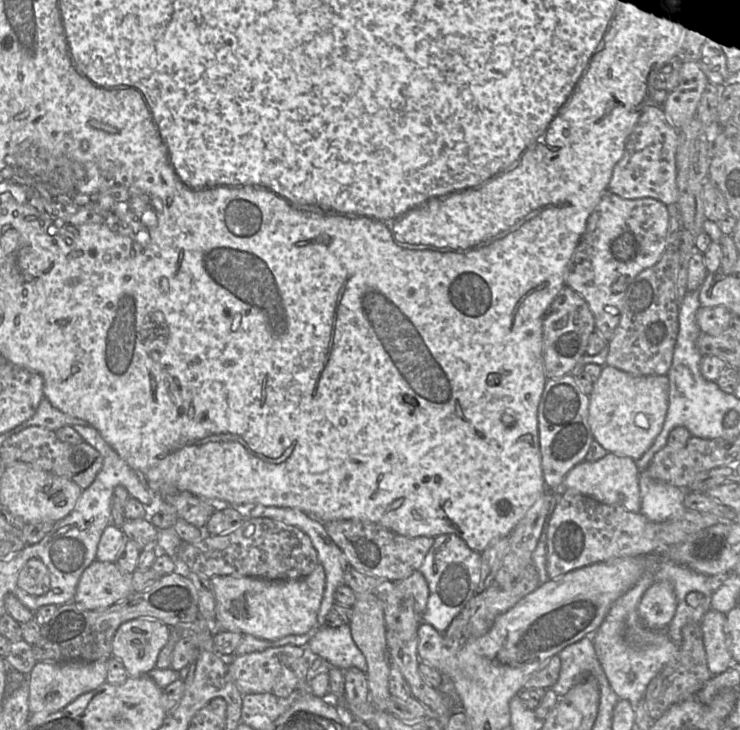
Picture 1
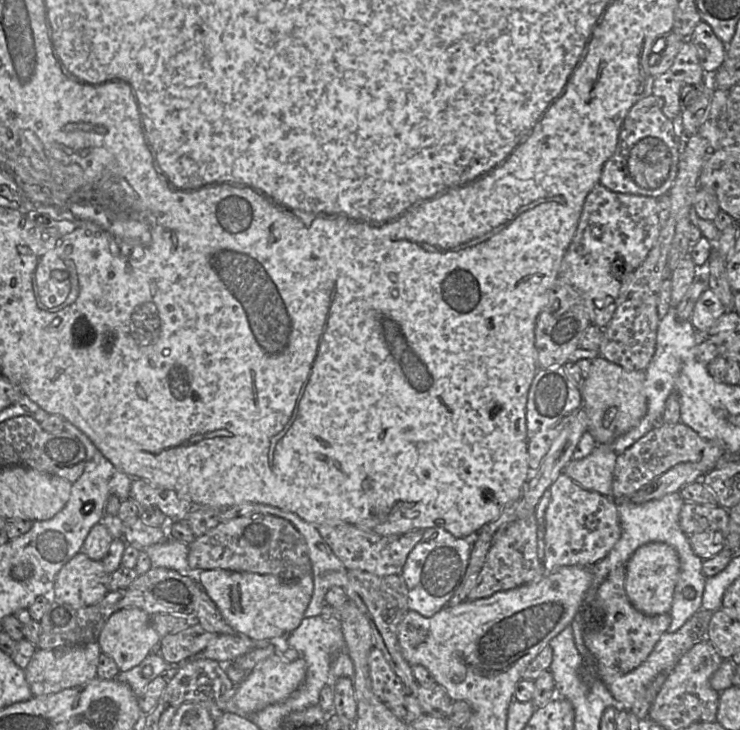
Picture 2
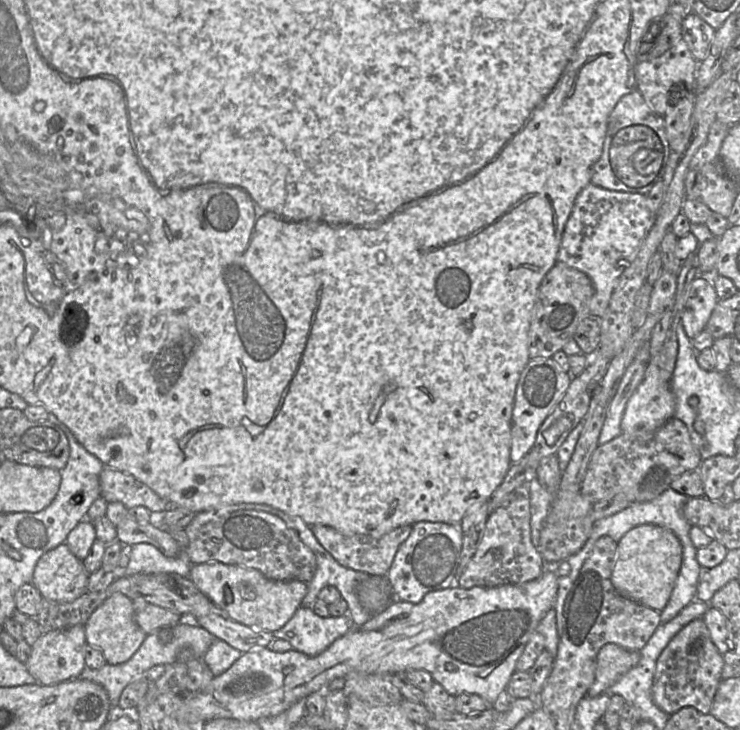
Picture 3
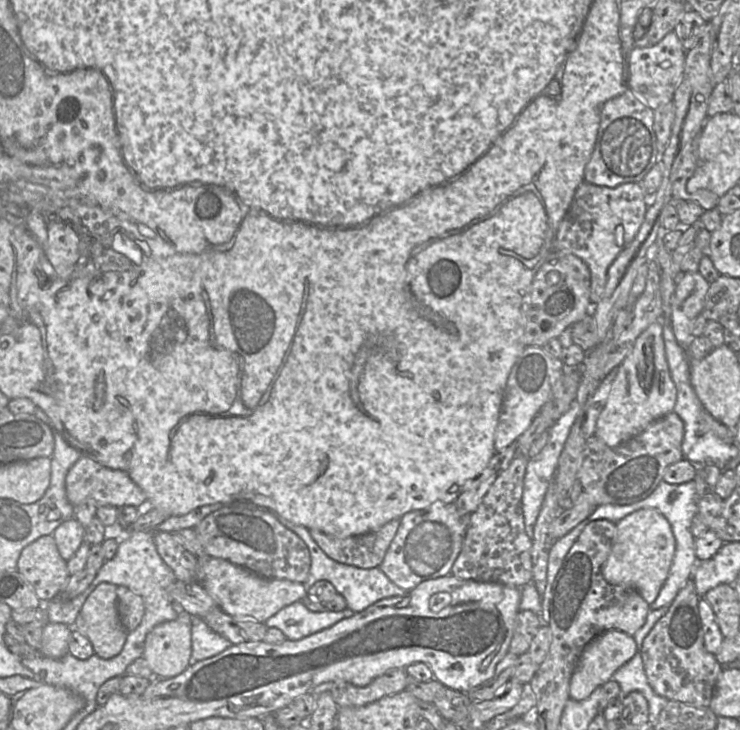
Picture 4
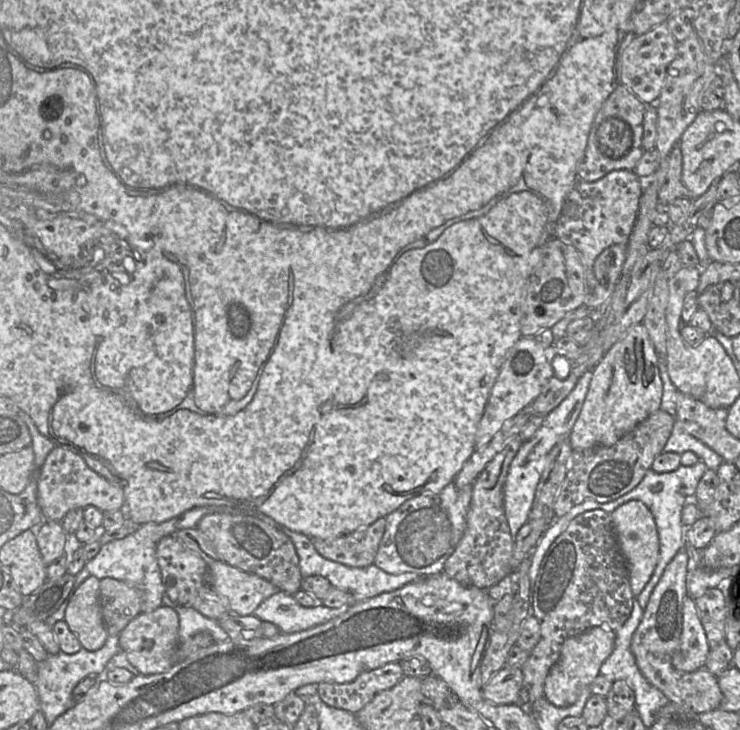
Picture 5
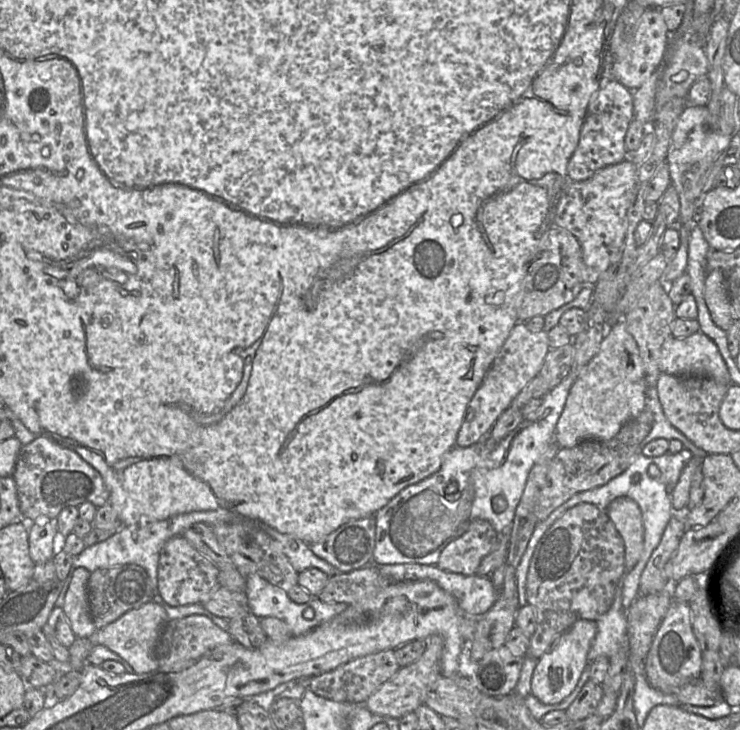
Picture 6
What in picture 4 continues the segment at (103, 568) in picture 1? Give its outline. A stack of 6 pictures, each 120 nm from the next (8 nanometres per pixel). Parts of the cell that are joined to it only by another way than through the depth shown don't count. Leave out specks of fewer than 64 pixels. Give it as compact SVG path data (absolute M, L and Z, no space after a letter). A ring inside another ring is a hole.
M51 535L41 536L22 551L16 571L31 585L41 602L53 600L66 586L70 574Z

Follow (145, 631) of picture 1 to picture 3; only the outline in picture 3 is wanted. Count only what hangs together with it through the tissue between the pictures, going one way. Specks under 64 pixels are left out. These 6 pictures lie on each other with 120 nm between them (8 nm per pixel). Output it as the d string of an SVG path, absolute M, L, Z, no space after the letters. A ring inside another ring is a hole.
M122 593L107 598L83 626L86 642L99 649L108 664L117 665L128 661L140 648L147 634L139 627L134 617L132 600Z

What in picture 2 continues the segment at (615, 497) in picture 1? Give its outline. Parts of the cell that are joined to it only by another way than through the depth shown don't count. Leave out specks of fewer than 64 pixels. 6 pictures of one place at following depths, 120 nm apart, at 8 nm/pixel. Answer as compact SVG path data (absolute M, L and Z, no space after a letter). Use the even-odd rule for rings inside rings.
M597 445L589 456L572 459L565 473L583 488L611 497L617 456L609 445Z

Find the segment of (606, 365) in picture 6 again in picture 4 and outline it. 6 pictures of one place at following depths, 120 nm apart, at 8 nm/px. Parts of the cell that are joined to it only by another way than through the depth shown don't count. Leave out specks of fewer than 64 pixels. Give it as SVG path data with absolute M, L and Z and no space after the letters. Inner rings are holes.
M651 324L637 338L633 349L613 371L608 397L596 421L594 436L615 447L645 430L655 420L673 412L677 391L665 355L664 324Z

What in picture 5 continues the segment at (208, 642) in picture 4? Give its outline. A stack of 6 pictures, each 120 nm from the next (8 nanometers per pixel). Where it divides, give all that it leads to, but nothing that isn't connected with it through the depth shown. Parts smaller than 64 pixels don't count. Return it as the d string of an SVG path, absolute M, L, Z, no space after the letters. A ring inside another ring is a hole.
M169 607L173 608L179 616L180 642L185 641L187 638L199 632L206 632L211 635L214 643L221 643L229 640L227 633L219 625L218 621L205 617L192 607Z

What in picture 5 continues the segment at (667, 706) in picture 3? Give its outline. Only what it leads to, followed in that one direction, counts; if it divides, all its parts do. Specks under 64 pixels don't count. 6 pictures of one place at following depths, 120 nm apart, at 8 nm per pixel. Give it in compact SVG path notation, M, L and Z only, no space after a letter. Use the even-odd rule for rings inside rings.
M688 545L682 547L665 567L644 608L642 620L632 638L631 650L645 678L671 702L687 707L694 713L704 713L719 708L722 692L718 678L704 667L684 672L672 665L672 654L680 644L682 633L683 603L688 596L690 551Z

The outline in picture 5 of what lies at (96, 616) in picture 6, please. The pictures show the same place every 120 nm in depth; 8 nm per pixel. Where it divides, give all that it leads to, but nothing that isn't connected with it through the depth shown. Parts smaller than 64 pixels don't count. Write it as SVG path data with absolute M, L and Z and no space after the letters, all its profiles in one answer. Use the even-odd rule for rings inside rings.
M100 579L99 601L108 635L118 635L128 623L141 613L144 594L126 582Z

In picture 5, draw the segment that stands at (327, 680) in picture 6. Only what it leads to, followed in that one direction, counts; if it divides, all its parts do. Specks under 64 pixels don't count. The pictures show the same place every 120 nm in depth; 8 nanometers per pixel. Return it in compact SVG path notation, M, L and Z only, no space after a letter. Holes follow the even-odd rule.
M391 662L363 672L349 683L319 683L318 696L328 706L356 714L378 693L394 687L404 676L400 663Z

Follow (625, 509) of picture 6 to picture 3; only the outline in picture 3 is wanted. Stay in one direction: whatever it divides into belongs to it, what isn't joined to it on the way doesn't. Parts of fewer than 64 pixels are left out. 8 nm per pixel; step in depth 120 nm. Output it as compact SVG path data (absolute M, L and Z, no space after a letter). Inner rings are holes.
M641 524L617 542L616 562L611 575L614 587L632 600L661 611L667 605L682 563L682 545L669 529Z

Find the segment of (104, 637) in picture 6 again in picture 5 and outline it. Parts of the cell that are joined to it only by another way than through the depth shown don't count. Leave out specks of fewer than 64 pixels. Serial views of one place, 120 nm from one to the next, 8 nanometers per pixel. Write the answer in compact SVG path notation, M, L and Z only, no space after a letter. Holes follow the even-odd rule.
M167 606L152 612L141 612L119 634L119 649L141 675L161 674L176 663L175 650L180 643L178 613Z

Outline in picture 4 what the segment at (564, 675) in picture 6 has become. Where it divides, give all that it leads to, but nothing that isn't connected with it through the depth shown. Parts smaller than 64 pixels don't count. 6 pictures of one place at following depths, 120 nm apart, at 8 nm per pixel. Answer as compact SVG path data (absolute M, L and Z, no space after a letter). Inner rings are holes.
M607 630L598 634L583 649L570 680L570 699L583 700L594 690L609 681L621 666L635 656L638 648L634 638L617 630Z

